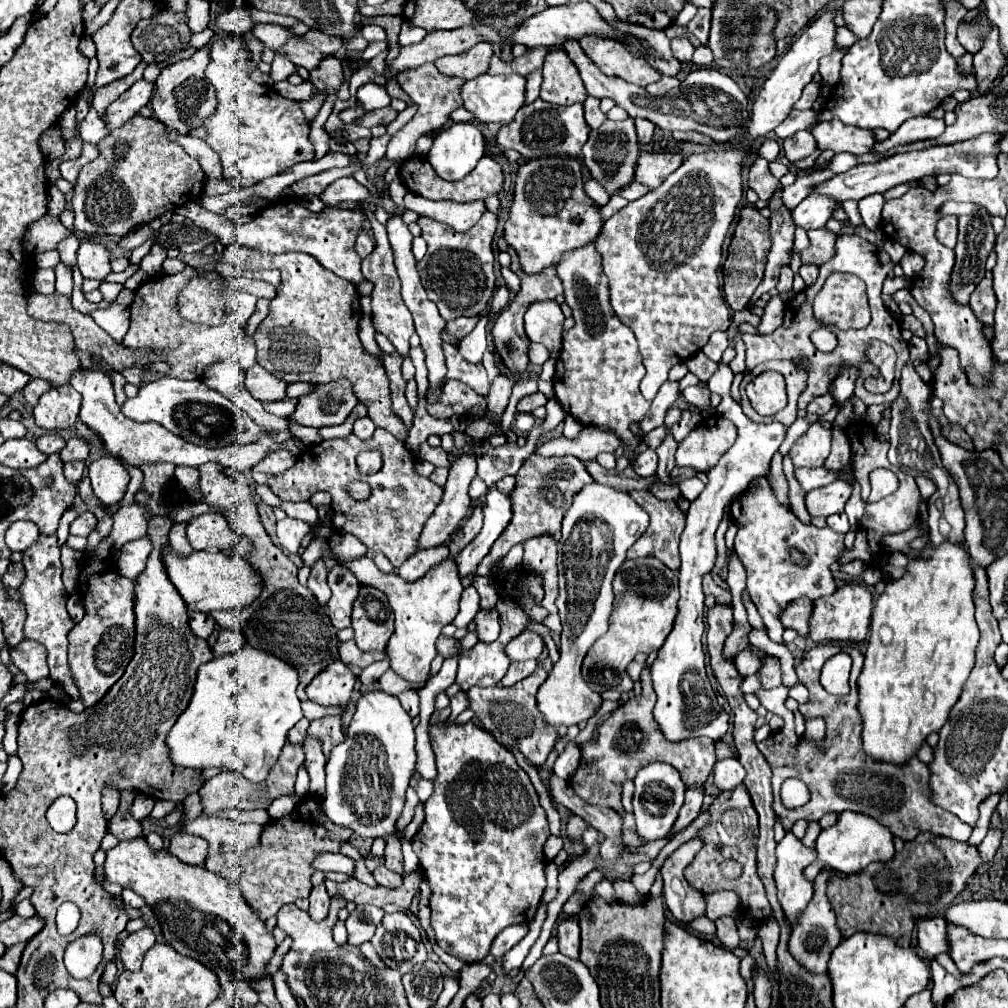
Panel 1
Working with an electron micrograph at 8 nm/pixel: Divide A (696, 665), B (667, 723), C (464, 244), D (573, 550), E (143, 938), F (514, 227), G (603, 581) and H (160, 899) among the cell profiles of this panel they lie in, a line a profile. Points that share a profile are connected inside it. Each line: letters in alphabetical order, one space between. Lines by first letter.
A B
C
D G
E
F
H

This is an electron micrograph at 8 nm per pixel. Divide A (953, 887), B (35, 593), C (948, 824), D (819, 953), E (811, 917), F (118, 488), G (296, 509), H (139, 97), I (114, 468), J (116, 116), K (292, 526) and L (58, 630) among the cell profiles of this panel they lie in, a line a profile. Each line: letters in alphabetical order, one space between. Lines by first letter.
A
B L
C
D E
F I
G
H J
K

